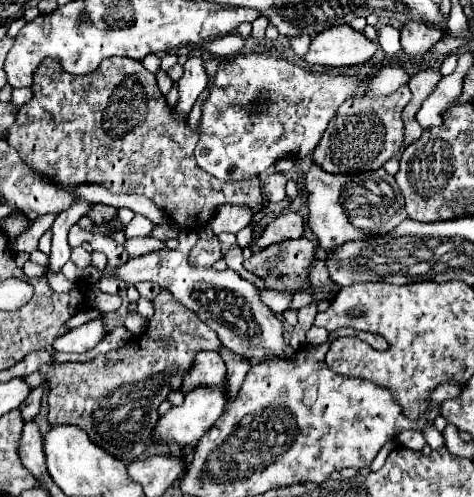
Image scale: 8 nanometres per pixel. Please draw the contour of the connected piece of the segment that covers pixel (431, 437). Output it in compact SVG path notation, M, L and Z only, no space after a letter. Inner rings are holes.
M427 427L427 429L423 431L423 435L425 435L427 445L429 445L431 449L439 449L439 447L443 447L443 435L441 435L435 427Z

